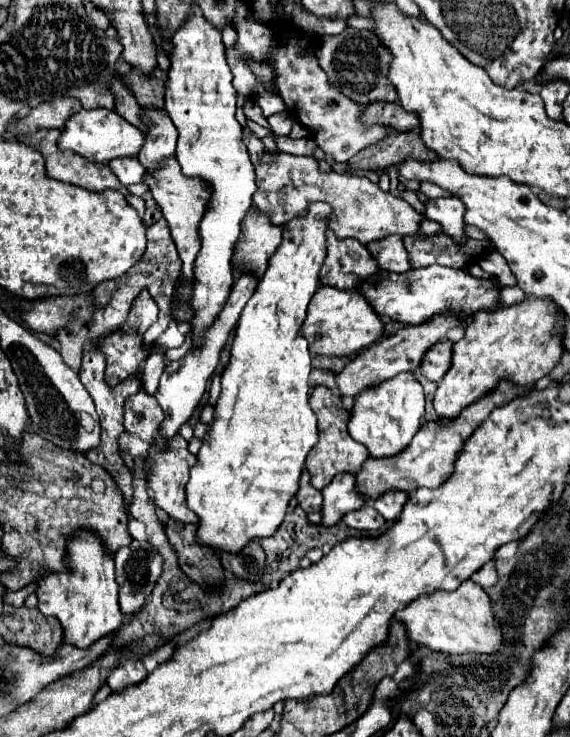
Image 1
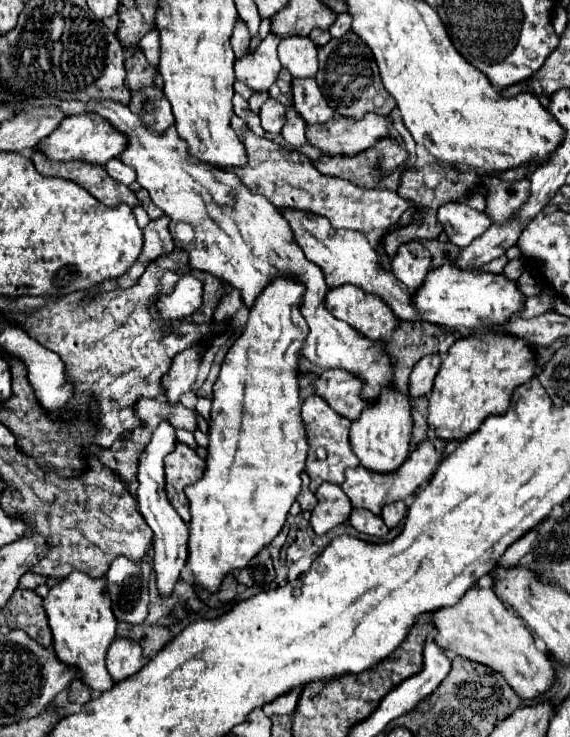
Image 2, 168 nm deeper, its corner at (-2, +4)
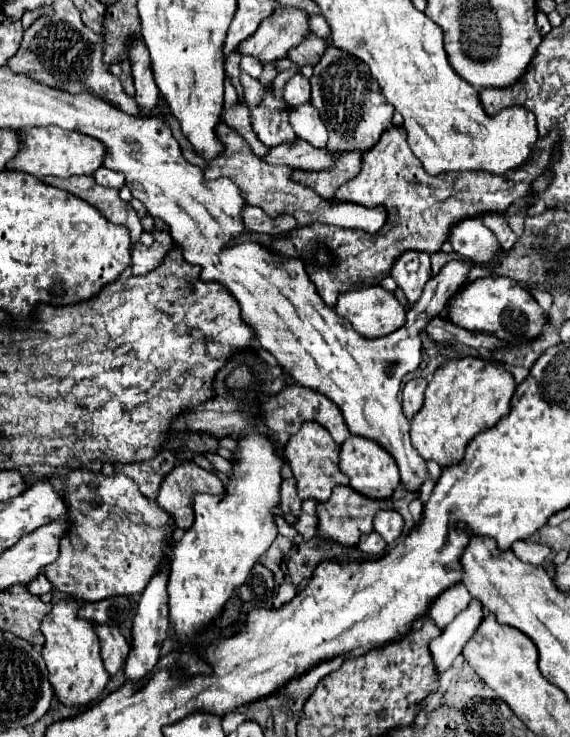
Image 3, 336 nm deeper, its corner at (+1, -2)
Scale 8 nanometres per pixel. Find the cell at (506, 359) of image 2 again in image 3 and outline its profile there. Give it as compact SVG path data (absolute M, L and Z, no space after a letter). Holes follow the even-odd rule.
M464 356L464 358L454 358L454 360L444 362L434 372L434 378L430 382L426 378L414 378L414 380L406 382L406 386L402 390L402 408L404 408L406 418L412 418L422 408L410 420L412 446L418 450L418 454L424 460L436 460L440 466L450 466L454 462L460 462L462 456L464 456L466 444L476 434L480 434L486 428L492 428L500 418L508 416L510 398L512 398L514 390L516 390L516 380L514 380L512 372L508 372L500 362L474 358L474 356Z

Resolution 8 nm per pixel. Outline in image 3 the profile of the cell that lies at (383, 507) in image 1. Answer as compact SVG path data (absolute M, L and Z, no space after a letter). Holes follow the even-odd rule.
M378 510L374 518L374 530L386 540L394 542L404 528L404 520L396 510Z

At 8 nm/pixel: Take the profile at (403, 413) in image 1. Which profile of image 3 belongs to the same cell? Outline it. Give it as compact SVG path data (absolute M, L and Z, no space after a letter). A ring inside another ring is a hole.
M352 434L340 448L340 470L350 476L350 486L354 490L370 498L390 498L400 484L400 472L396 470L392 454L388 454L388 450L384 450L378 442L360 438L356 434Z

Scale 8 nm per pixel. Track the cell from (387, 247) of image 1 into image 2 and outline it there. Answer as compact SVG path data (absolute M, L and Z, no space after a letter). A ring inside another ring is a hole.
M405 242L399 246L397 254L391 260L395 278L401 280L411 290L417 290L423 284L427 272L431 270L431 254L427 250L425 250L423 260L415 258L415 252L421 248L423 248L421 242Z

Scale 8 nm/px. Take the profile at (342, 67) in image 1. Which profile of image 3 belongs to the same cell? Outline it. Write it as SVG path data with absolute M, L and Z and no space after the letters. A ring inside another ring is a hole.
M330 46L318 64L314 64L312 84L312 104L318 108L326 130L330 134L328 148L332 152L352 152L352 150L370 150L382 136L382 132L392 124L394 108L380 94L376 80L370 76L370 70L360 58Z

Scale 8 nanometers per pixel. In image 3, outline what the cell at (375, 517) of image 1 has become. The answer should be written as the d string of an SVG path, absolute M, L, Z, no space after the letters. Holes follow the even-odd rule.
M372 532L372 534L364 534L364 538L360 538L358 548L368 554L382 554L386 550L386 542L384 542L384 538L380 538L380 534Z

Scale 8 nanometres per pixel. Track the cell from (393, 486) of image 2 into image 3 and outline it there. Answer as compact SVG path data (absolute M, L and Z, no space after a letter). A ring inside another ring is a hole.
M336 486L336 490L332 490L332 496L328 502L320 502L318 508L318 534L322 538L330 538L334 542L340 542L344 546L354 546L358 544L360 534L368 534L372 532L372 520L374 514L378 512L378 508L392 508L392 500L374 500L368 498L356 490L352 490L350 486Z

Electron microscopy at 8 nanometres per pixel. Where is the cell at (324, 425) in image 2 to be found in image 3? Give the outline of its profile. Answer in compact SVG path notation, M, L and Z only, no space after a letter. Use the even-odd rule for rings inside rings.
M304 422L304 426L288 440L284 448L284 458L294 472L294 478L298 482L298 496L302 500L314 498L318 502L326 502L336 484L348 484L348 476L342 474L338 468L338 450L340 446L332 442L328 430L324 430L324 426L320 426L318 422Z

